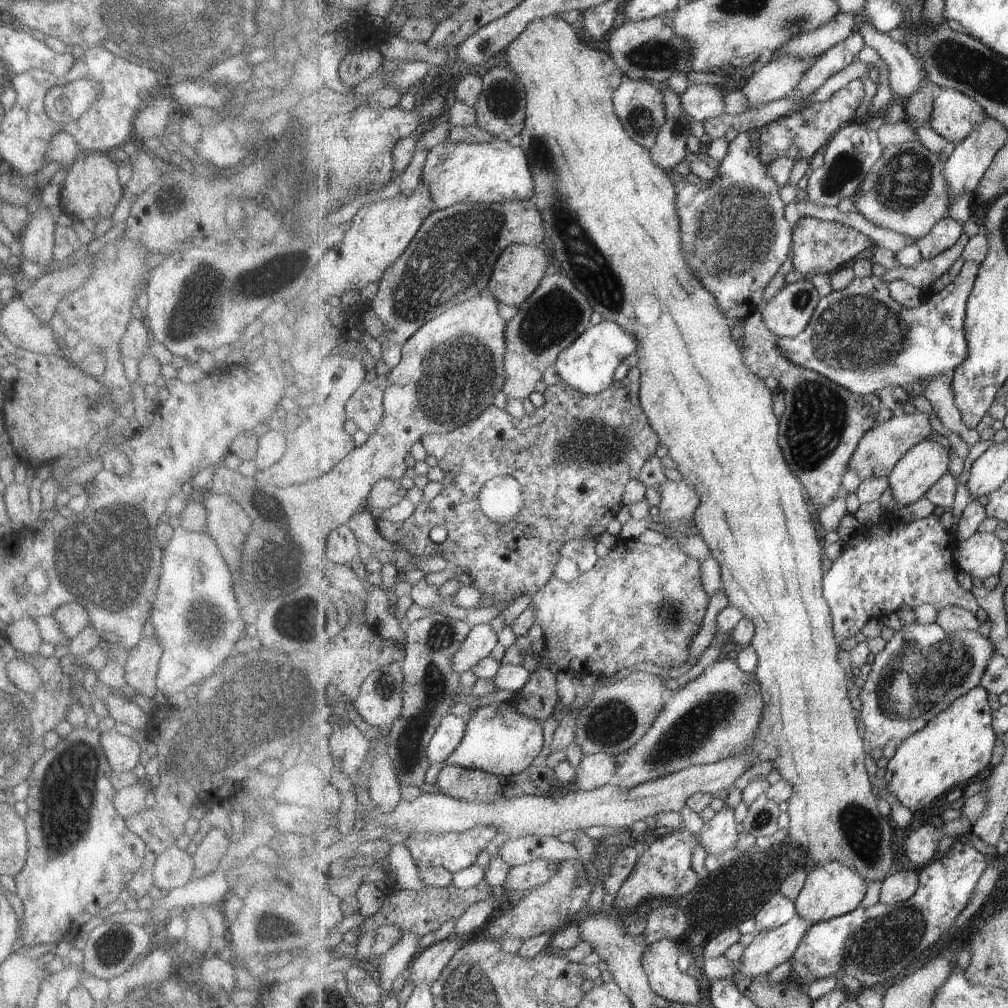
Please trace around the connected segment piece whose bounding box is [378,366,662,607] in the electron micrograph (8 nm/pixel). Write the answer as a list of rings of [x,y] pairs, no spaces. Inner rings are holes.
[[[638,366],[628,370],[627,375],[619,381],[614,381],[611,384],[611,388],[607,388],[605,392],[597,395],[589,395],[579,390],[571,388],[565,380],[560,380],[554,386],[549,386],[544,392],[546,399],[545,405],[537,408],[533,415],[526,415],[523,419],[515,419],[515,416],[507,414],[505,410],[497,408],[497,406],[489,406],[477,420],[457,428],[457,430],[449,433],[429,433],[422,437],[422,444],[428,455],[433,455],[438,461],[438,467],[445,474],[443,480],[442,492],[437,495],[433,500],[428,503],[421,502],[415,506],[415,512],[402,523],[388,522],[387,520],[378,519],[378,528],[382,536],[385,536],[391,544],[401,545],[406,550],[409,550],[415,557],[442,557],[449,560],[454,566],[462,566],[464,573],[466,573],[472,579],[472,586],[477,586],[481,592],[483,592],[483,604],[481,607],[495,606],[498,602],[513,603],[516,598],[525,594],[535,595],[541,588],[544,588],[555,576],[557,572],[557,566],[561,562],[561,548],[565,547],[565,544],[571,542],[571,540],[589,540],[589,542],[599,543],[601,534],[607,532],[607,524],[611,524],[616,519],[617,512],[623,508],[623,494],[625,494],[625,486],[634,480],[639,478],[641,474],[641,468],[645,466],[645,462],[655,455],[655,451],[662,443],[660,437],[657,435],[655,429],[652,428],[652,424],[649,421],[648,416],[645,414],[644,409],[640,402],[640,387],[641,387],[641,370]],[[499,476],[511,476],[515,478],[521,484],[523,488],[523,510],[519,512],[517,518],[509,520],[507,524],[499,524],[490,520],[480,508],[479,494],[483,489],[483,486],[493,478]],[[443,526],[448,531],[448,537],[441,544],[435,544],[431,538],[429,538],[429,532],[433,528]]]

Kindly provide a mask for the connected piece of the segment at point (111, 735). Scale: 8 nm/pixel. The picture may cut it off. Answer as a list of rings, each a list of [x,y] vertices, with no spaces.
[[[110,729],[101,732],[98,740],[111,772],[131,771],[139,763],[143,752],[133,738]]]

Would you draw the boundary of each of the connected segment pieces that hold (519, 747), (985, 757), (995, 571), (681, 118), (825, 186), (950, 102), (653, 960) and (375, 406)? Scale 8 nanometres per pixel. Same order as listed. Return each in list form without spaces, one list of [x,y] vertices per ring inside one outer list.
[[[492,702],[468,716],[467,732],[446,765],[484,771],[494,776],[518,776],[531,767],[543,750],[541,721],[521,714],[512,702]]]
[[[983,686],[973,688],[965,696],[955,700],[941,715],[933,718],[923,730],[913,734],[905,742],[897,745],[895,755],[888,761],[886,767],[885,782],[889,784],[885,790],[893,794],[903,806],[913,810],[925,810],[931,806],[937,798],[948,794],[955,788],[964,789],[969,780],[973,780],[977,774],[981,774],[993,756],[993,750],[997,746],[997,732],[993,729],[993,713],[989,706],[989,693]]]
[[[977,532],[968,540],[959,541],[956,551],[961,571],[980,579],[1000,575],[1005,566],[1005,542],[993,532]]]
[[[660,86],[665,96],[665,124],[657,136],[657,143],[650,149],[653,161],[665,171],[675,170],[678,165],[691,160],[687,144],[693,120],[683,110],[680,94],[668,86]]]
[[[856,120],[848,123],[833,135],[833,139],[824,149],[823,165],[811,170],[806,188],[808,200],[819,206],[836,207],[843,198],[854,199],[856,194],[861,192],[861,186],[870,172],[873,172],[884,150],[877,130],[872,130],[863,121]]]
[[[939,88],[930,127],[947,141],[959,145],[988,115],[971,96],[953,88]]]
[[[664,939],[649,945],[643,956],[643,967],[653,992],[666,1000],[699,1005],[699,990],[695,978],[680,968],[679,942]]]
[[[389,373],[378,376],[372,382],[364,382],[351,394],[346,405],[346,414],[350,427],[363,431],[368,436],[374,435],[385,416],[385,394],[389,386]]]

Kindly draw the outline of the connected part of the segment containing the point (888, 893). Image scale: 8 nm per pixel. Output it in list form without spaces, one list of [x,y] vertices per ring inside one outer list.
[[[911,867],[909,872],[899,872],[889,876],[880,888],[880,902],[888,906],[905,903],[915,896],[920,886],[918,869]]]

